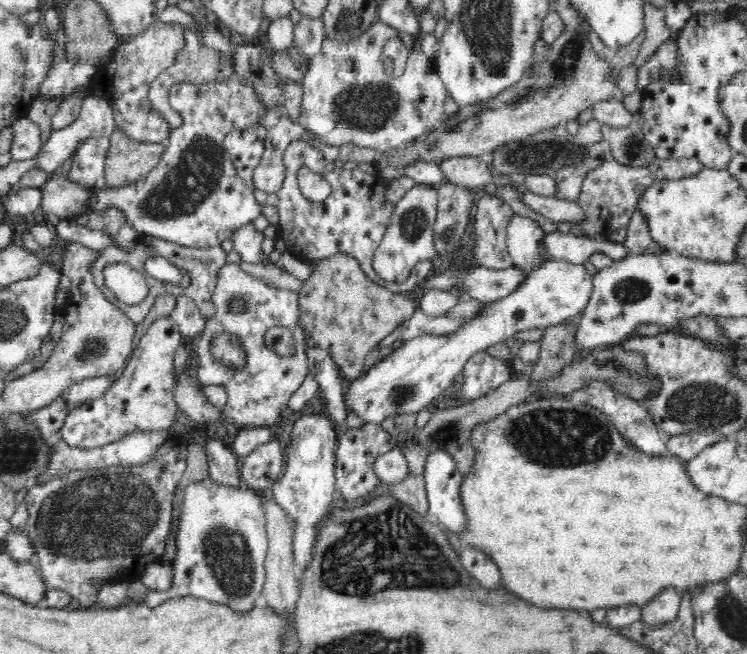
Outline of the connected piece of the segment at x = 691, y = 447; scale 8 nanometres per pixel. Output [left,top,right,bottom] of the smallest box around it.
[665,432,722,461]

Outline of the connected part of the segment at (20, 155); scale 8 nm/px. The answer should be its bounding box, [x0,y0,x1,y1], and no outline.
[9,117,40,161]

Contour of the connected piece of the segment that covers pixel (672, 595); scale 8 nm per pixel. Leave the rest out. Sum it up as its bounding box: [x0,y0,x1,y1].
[641,589,681,630]

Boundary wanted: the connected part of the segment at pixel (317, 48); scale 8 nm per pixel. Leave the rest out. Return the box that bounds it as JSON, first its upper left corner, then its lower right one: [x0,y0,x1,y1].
[293,15,327,59]

